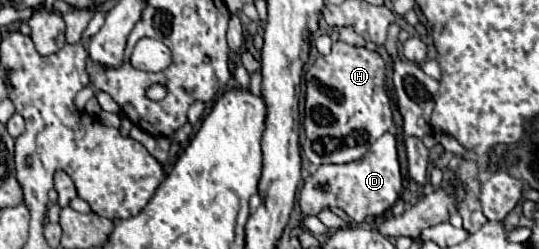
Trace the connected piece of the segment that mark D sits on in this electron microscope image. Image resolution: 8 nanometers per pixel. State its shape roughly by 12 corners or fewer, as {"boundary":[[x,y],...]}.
{"boundary":[[395,136],[305,182],[303,214],[381,216],[403,190]]}

